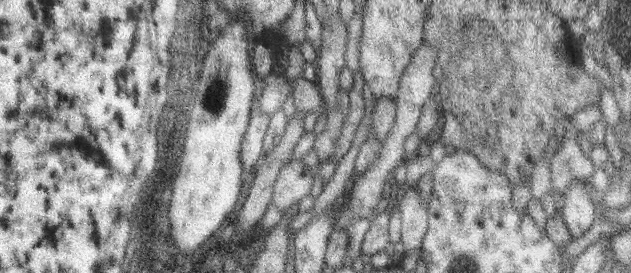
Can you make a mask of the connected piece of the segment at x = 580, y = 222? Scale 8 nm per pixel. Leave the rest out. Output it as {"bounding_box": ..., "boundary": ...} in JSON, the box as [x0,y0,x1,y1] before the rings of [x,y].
{"bounding_box":[560,182,596,239],"boundary":[[[572,182],[562,195],[564,198],[560,216],[568,234],[571,239],[581,237],[595,222],[596,207],[581,187],[581,182]]]}

